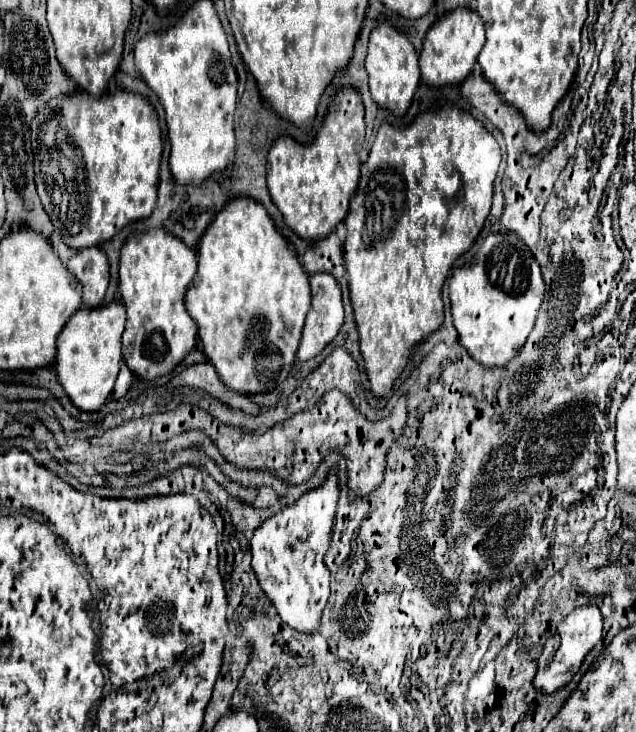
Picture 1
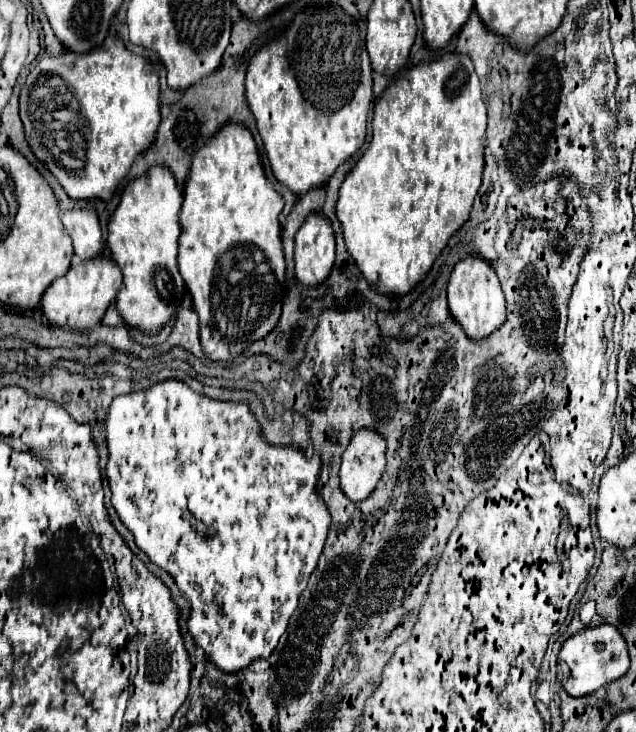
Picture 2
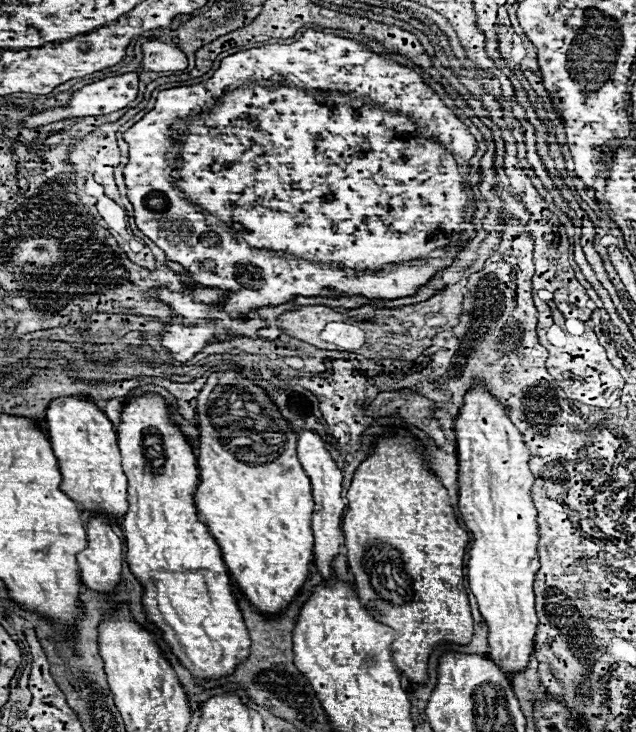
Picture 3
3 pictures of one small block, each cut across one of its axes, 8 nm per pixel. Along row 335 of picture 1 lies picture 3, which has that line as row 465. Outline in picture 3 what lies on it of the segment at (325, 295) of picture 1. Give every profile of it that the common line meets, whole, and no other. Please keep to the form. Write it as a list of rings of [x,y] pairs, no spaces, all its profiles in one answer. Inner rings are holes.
[[[300,430],[298,432],[298,458],[300,464],[304,468],[304,472],[308,474],[310,482],[312,482],[312,494],[314,494],[314,512],[312,512],[312,530],[314,530],[314,562],[318,572],[328,578],[328,572],[332,572],[332,560],[334,556],[340,554],[342,550],[342,528],[340,528],[340,520],[344,514],[344,502],[342,502],[342,470],[336,466],[336,462],[332,460],[330,452],[326,450],[324,440],[320,438],[320,434],[312,432],[312,430]]]

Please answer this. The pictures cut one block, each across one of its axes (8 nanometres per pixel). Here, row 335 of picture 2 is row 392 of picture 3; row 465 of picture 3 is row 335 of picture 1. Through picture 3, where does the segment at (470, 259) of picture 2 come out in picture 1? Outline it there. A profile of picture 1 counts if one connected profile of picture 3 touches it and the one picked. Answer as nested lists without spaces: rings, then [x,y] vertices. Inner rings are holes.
[[[488,234],[478,254],[466,264],[458,266],[450,280],[450,302],[452,302],[452,318],[458,330],[458,342],[466,348],[466,352],[480,362],[482,366],[504,366],[508,360],[516,356],[516,352],[524,346],[528,334],[534,328],[540,304],[544,298],[544,280],[538,262],[532,252],[524,246],[524,242],[514,234]]]

